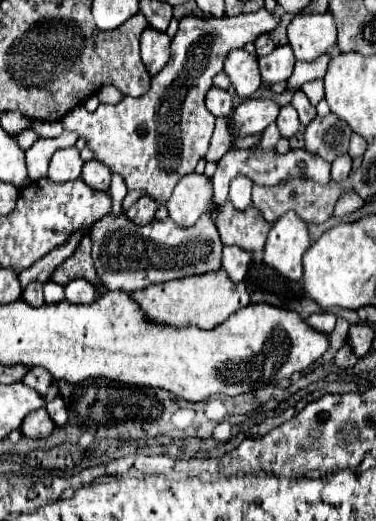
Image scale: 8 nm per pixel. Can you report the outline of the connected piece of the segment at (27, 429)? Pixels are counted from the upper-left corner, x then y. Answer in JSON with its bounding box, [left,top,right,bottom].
[21,408,55,438]

